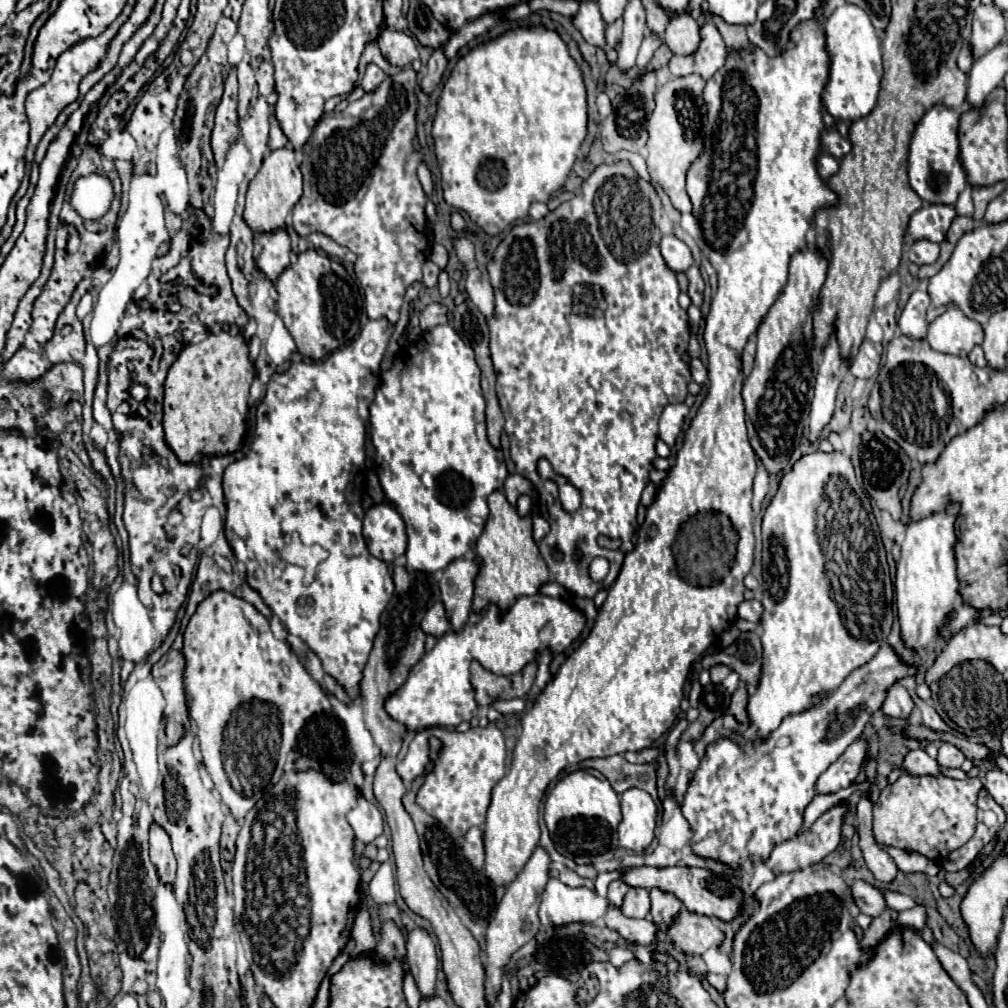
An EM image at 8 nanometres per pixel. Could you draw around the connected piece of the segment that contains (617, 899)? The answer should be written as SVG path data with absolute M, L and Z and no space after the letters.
M620 879L618 881L612 881L610 887L608 887L608 903L612 907L620 907L620 903L624 901L626 891L628 891L628 885L626 883L622 883Z

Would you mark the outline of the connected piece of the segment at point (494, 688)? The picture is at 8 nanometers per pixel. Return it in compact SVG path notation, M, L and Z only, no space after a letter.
M478 661L470 665L472 673L472 685L476 691L476 703L480 707L492 705L498 699L514 699L524 697L530 687L534 685L536 677L536 663L528 663L518 675L512 677L498 677L490 671L486 671Z

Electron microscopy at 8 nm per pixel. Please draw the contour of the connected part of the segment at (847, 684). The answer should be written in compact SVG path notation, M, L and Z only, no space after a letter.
M884 643L876 657L848 675L848 679L836 689L836 693L820 699L804 713L786 717L778 729L766 741L756 743L754 749L748 749L742 737L738 741L720 739L708 745L706 755L700 761L700 767L694 773L694 781L690 783L682 803L682 813L694 829L694 853L722 861L730 867L738 867L750 855L756 855L764 861L774 845L792 839L802 827L802 813L814 797L816 779L846 751L852 741L862 735L864 725L870 721L872 713L876 713L884 705L888 687L892 687L892 683L896 681L902 681L904 677L914 677L916 671L916 665L906 663L888 643Z

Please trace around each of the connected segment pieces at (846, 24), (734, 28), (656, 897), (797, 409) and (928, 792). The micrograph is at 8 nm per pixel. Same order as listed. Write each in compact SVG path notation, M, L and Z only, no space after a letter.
M846 3L832 11L824 23L826 47L832 57L830 79L824 89L822 101L826 111L842 121L856 121L866 117L876 107L882 79L881 38L870 23L866 11Z
M700 13L696 21L698 21L698 25L704 25L706 21L712 21L716 25L716 29L720 31L728 49L748 49L750 47L746 27L724 23L724 19L720 19L718 15L712 15L712 13Z
M652 889L650 891L650 899L652 899L652 919L654 923L660 923L660 927L668 927L668 923L672 923L672 915L678 915L682 909L682 903L670 895L664 893L660 889Z
M798 251L796 255L792 255L788 285L780 293L778 301L770 307L768 315L764 317L756 333L758 353L756 353L756 361L754 361L754 369L750 377L744 381L742 399L746 405L746 427L748 427L750 445L754 453L760 457L768 475L778 475L788 467L796 451L796 445L800 443L802 427L806 427L806 421L808 421L808 407L814 395L816 371L820 367L820 349L814 347L812 343L812 313L818 303L820 287L824 285L824 279L826 279L826 269L828 269L828 263L818 251Z
M900 775L898 781L888 783L874 803L874 835L880 845L890 845L906 851L916 851L932 861L946 859L954 849L968 843L974 835L976 821L976 797L982 789L982 781L978 777L958 781L948 777L932 777L932 775Z

